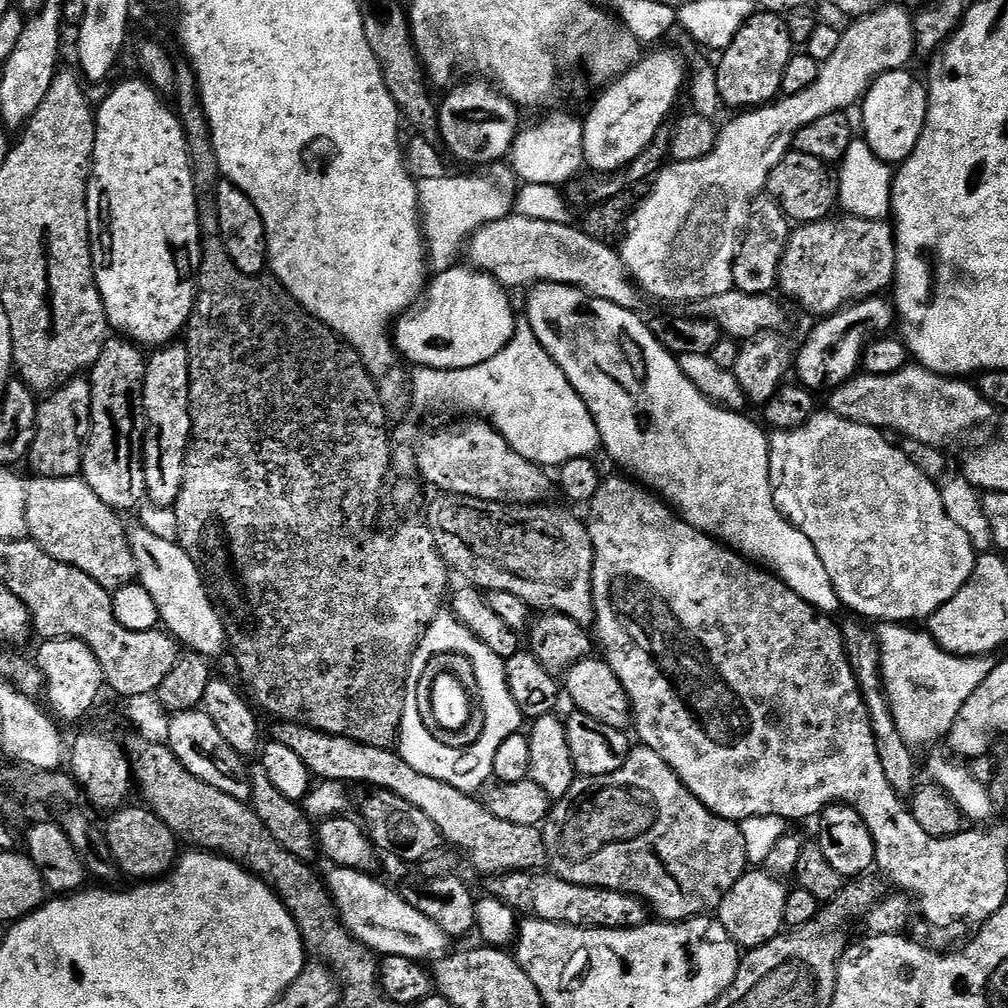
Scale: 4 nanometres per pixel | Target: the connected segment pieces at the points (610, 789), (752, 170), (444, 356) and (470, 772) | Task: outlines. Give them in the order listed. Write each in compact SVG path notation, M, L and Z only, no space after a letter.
M643 746L633 747L631 754L628 756L628 760L622 766L622 770L614 770L614 774L606 774L605 776L580 776L578 779L572 783L571 790L568 791L568 795L566 797L566 803L560 802L555 805L554 808L554 816L557 816L558 819L564 820L560 825L556 828L556 844L554 840L554 848L556 848L560 853L555 853L554 856L554 864L556 860L556 868L554 868L555 875L558 875L563 878L566 882L574 882L578 886L594 886L595 888L609 888L610 890L618 890L619 892L625 892L626 894L630 894L631 896L636 896L639 900L643 900L645 904L648 905L649 909L653 913L656 912L661 921L664 922L675 922L677 920L692 920L696 916L703 916L705 914L712 914L717 911L720 903L724 898L726 898L727 894L730 893L732 887L734 887L735 883L738 882L740 878L742 878L745 872L749 871L750 865L748 863L748 855L746 854L746 842L742 838L742 830L740 829L739 823L735 820L727 820L726 818L722 818L718 814L714 814L699 800L696 795L694 795L688 787L680 779L678 778L678 774L675 770L673 770L667 762L661 758L658 754L654 754L654 750L650 750L649 748Z
M885 6L875 16L866 16L849 24L852 25L848 29L843 29L838 50L834 50L834 54L823 61L818 82L814 82L810 90L799 92L796 96L785 95L762 108L744 110L733 115L736 117L725 128L719 129L716 149L709 156L690 162L677 160L669 163L655 177L652 185L656 185L652 193L637 206L636 213L634 208L627 221L622 247L624 265L645 297L653 296L668 304L695 305L701 300L733 291L736 286L736 261L740 257L754 205L767 189L772 171L793 151L796 135L810 126L810 122L826 118L826 114L844 112L852 107L855 109L867 95L873 81L879 79L884 72L907 69L912 55L917 55L914 16L907 7Z
M472 266L464 267L439 273L431 281L423 303L401 316L394 325L397 353L415 366L439 368L441 372L482 366L516 337L518 321L508 297L511 296L509 289L486 272Z
M421 699L416 702L416 709L406 710L400 723L400 732L397 736L396 751L404 762L423 775L429 775L440 782L447 782L455 789L473 794L479 793L479 789L489 780L493 779L494 762L497 751L500 750L504 740L496 740L488 752L484 752L484 740L480 736L470 746L452 746L436 738L428 728L433 721L431 699Z

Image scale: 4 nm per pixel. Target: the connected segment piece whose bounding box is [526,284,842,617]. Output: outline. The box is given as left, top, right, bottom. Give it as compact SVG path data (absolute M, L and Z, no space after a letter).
M537 284L527 293L527 296L527 327L531 328L532 333L538 338L538 342L542 342L542 346L558 362L560 369L566 374L574 388L578 390L588 409L591 410L592 416L596 419L596 425L599 426L603 451L612 455L617 465L628 471L625 473L631 474L643 487L659 496L665 504L674 509L676 515L681 516L690 526L694 526L700 532L705 532L707 536L712 536L721 544L725 544L727 548L731 548L733 552L737 552L739 556L744 557L745 560L751 560L753 564L763 568L765 572L771 572L782 582L786 582L786 586L790 586L790 590L794 590L794 594L798 594L800 598L810 602L810 606L814 606L825 616L835 617L836 611L841 611L842 605L834 590L834 582L830 582L830 574L826 574L826 566L822 566L822 558L818 558L818 550L814 550L814 542L810 542L810 538L806 538L806 534L802 534L802 530L798 530L789 520L786 520L776 508L776 498L772 492L772 478L770 476L771 447L769 433L767 431L764 433L750 417L744 416L743 411L732 412L729 408L722 408L708 396L704 396L702 390L686 376L679 359L672 355L672 351L664 345L653 329L651 332L644 325L643 318L636 316L640 314L637 314L633 309L614 306L614 302L606 302L602 298L591 296L590 293L583 292L582 289L569 284Z

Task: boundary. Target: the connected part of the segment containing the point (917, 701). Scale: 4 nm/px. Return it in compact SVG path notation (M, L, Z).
M881 623L878 628L880 641L880 674L884 685L884 694L888 697L888 705L894 718L894 726L898 726L898 734L909 746L916 744L932 744L938 736L943 737L952 729L962 706L982 682L990 674L994 664L983 656L955 656L936 644L927 631L908 624Z

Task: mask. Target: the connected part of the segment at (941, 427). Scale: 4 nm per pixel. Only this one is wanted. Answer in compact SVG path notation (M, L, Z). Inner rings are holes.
M919 366L904 367L893 376L857 374L841 388L832 389L827 400L835 416L889 433L901 432L901 437L937 446L948 446L951 440L990 423L998 415L975 383L939 376Z

